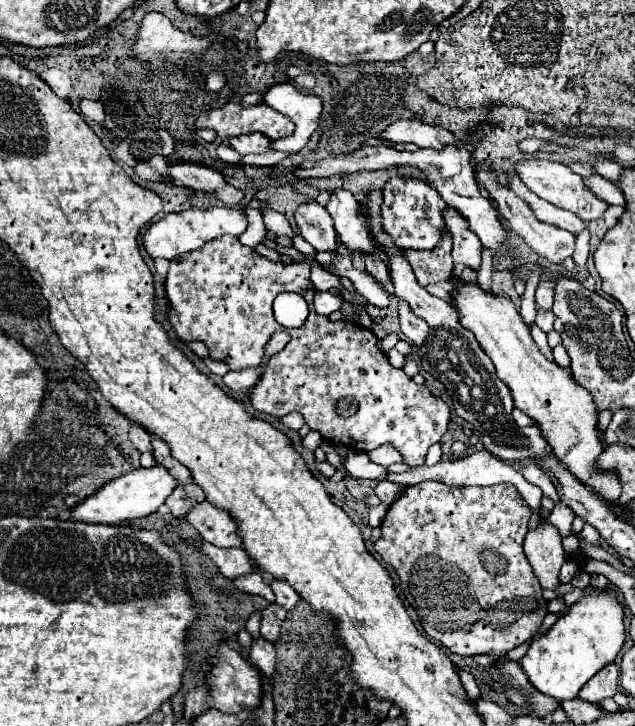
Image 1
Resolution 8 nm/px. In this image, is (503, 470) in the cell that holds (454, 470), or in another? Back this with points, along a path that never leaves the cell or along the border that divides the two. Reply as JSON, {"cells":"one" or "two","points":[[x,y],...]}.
{"cells":"one","points":[[478,467]]}

